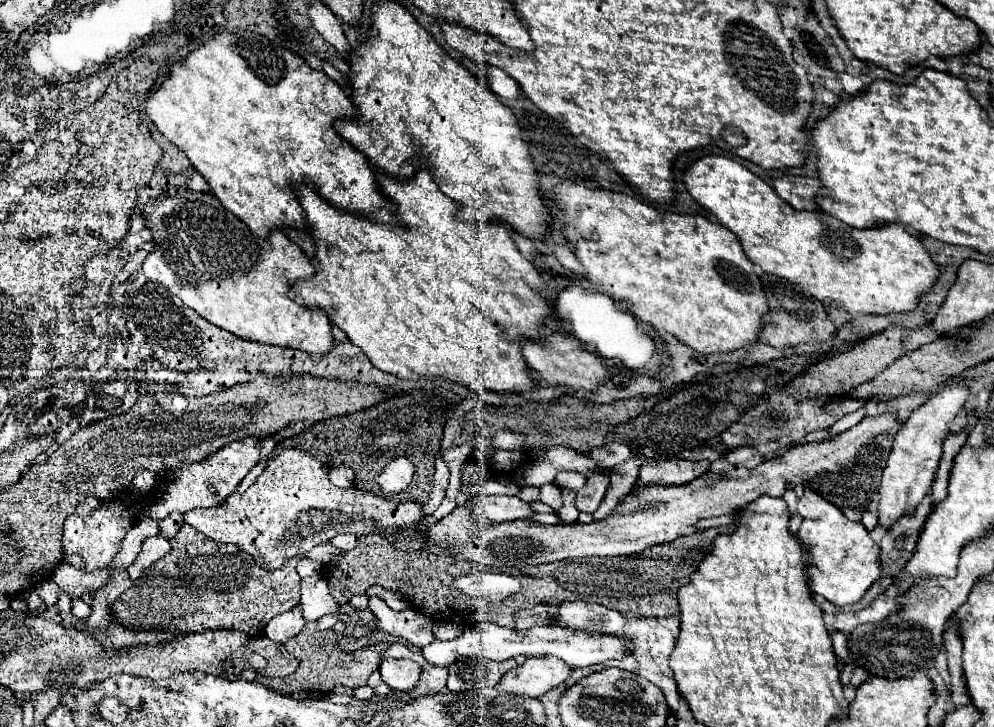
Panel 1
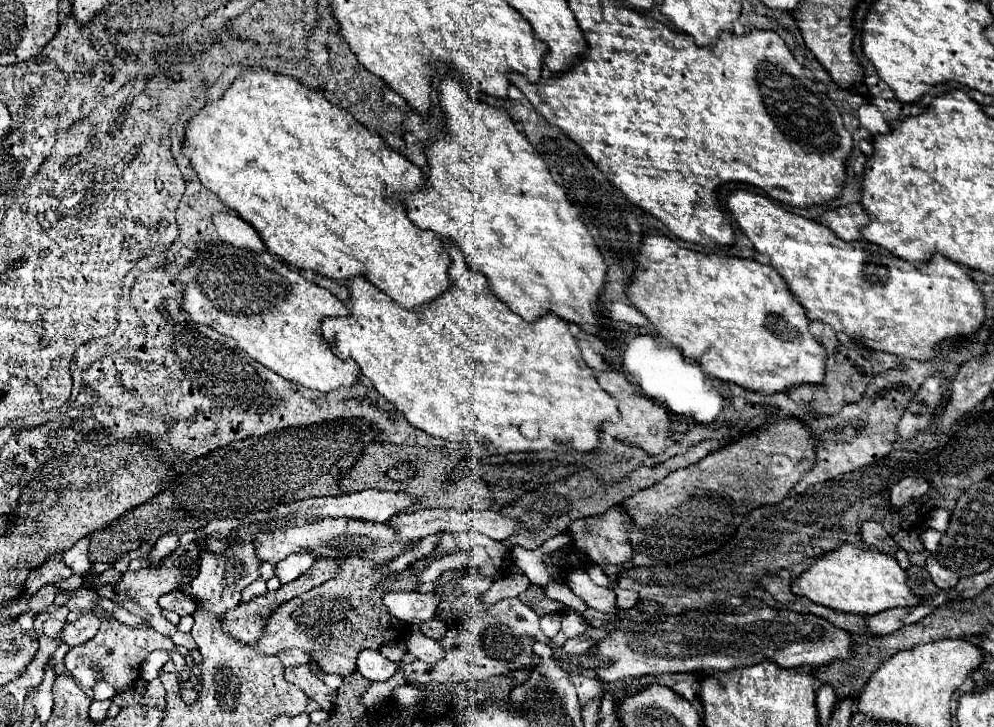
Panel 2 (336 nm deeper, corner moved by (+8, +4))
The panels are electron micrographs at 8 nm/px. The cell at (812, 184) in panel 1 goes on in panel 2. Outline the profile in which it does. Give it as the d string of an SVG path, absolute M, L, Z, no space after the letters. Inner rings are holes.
M847 205L847 207L837 207L831 209L823 215L823 219L827 221L827 227L837 233L843 241L855 243L861 241L861 229L869 223L869 215L865 213L865 209L861 205Z

